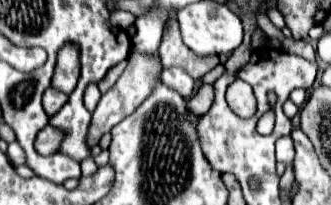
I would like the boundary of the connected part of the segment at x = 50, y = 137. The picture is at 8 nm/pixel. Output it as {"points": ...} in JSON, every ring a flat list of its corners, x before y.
{"points":[[49,124,49,128,43,128,43,142,35,142,35,150,43,156,53,154,53,152,59,150,63,138,65,138,65,134,59,128]]}

